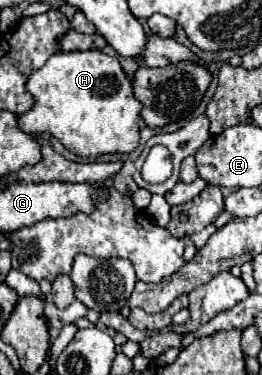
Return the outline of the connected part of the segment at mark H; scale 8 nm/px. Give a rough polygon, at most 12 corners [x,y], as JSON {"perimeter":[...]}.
{"perimeter":[[55,53],[23,131],[79,157],[131,153],[143,105],[115,57]]}

